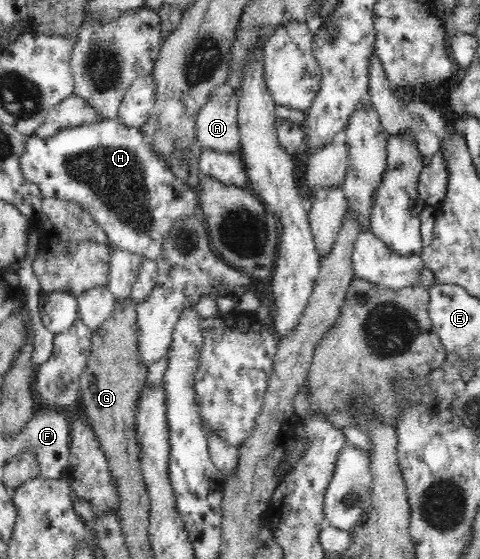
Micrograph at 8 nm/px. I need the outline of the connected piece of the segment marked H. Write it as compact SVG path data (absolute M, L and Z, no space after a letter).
M102 119L100 122L62 128L53 137L39 138L36 133L27 137L27 147L21 156L21 172L27 182L41 190L43 198L58 198L79 204L91 214L107 234L113 247L136 253L142 258L159 261L163 255L163 241L175 221L198 212L199 195L173 174L165 157L153 152L151 144L139 127L127 127L119 119Z

